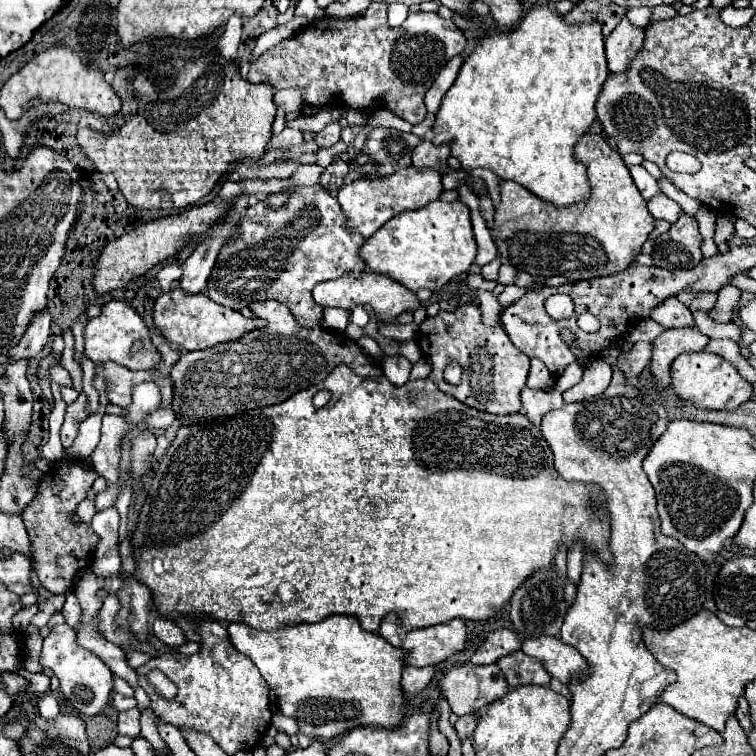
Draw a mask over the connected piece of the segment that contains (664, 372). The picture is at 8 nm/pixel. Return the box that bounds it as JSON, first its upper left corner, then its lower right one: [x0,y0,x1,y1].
[650,327,710,391]

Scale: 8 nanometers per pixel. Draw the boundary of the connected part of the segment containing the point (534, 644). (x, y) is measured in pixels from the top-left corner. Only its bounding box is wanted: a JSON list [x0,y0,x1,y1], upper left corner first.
[522,637,586,683]

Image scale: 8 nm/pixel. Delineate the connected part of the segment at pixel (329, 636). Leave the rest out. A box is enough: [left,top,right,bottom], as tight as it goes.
[228,615,406,739]

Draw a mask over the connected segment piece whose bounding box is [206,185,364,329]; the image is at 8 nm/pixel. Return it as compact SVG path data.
M320 185L298 187L288 195L288 203L280 209L272 211L260 201L246 209L238 223L238 233L218 253L214 271L206 285L206 293L214 303L224 305L232 311L240 311L254 301L276 299L290 309L300 327L312 329L322 321L322 307L312 299L314 285L328 279L338 279L344 273L350 273L354 277L360 275L364 271L364 263L358 257L358 247L362 247L362 243L364 237L346 227L346 215L342 213L336 197L332 197Z

